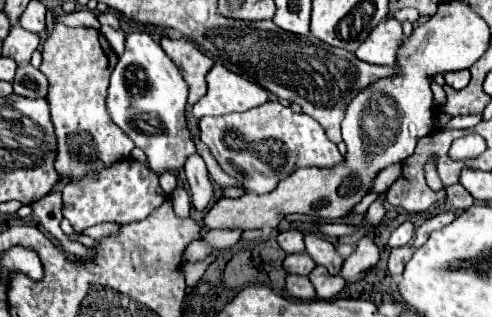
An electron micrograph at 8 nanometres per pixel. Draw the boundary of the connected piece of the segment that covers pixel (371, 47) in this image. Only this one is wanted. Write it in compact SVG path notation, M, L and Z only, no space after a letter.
M386 18L374 28L364 44L360 44L360 48L356 50L356 58L368 64L394 66L394 52L398 50L402 38L402 24L394 18Z

